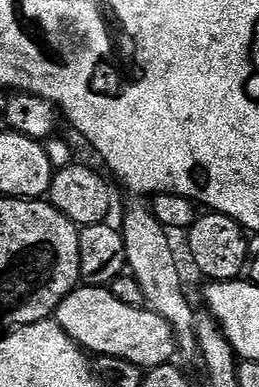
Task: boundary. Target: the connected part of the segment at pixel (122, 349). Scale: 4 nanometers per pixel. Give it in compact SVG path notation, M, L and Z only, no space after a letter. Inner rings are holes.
M75 287L64 301L60 301L56 322L74 343L94 357L124 357L124 361L132 361L132 365L143 369L159 367L175 358L176 336L172 325L145 305L124 305L124 301L119 301L109 287Z

